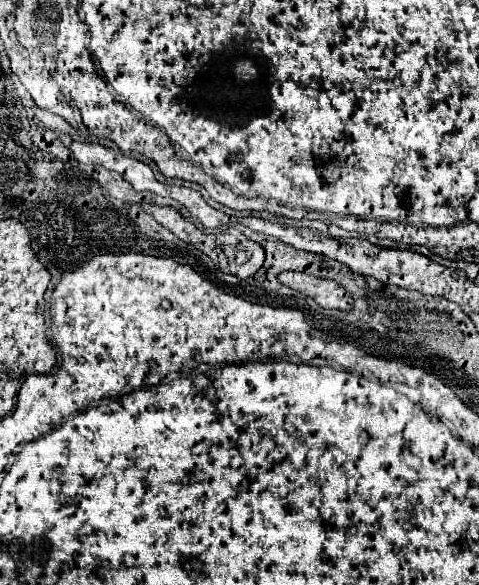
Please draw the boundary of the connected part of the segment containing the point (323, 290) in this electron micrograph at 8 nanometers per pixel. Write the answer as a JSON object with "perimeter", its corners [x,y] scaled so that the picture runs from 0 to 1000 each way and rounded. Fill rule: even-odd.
{"perimeter":[[[591,465],[582,468],[582,482],[649,506],[674,526],[733,530],[737,523],[737,513],[724,506],[724,496],[716,496],[716,489],[708,489],[699,479],[674,479],[633,465]]]}

